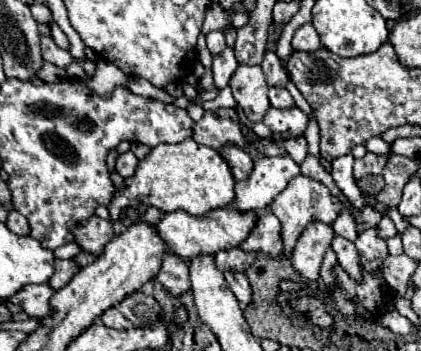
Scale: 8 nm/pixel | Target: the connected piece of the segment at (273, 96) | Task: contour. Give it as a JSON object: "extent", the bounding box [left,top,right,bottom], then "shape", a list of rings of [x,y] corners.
{"extent":[269,87,295,109],"shape":[[[271,87],[269,89],[269,101],[271,101],[273,107],[279,107],[279,109],[287,109],[287,107],[293,107],[295,105],[293,97],[289,95],[289,91],[285,87],[279,87],[279,89]]]}

